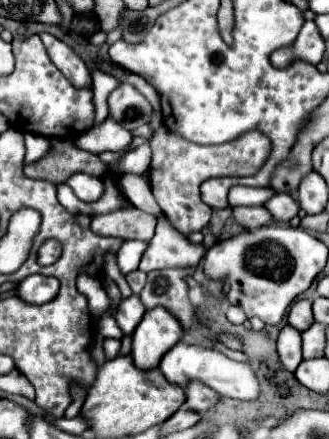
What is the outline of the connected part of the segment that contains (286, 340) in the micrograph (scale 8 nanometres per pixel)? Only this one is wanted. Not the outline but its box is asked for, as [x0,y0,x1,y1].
[278,326,302,372]

